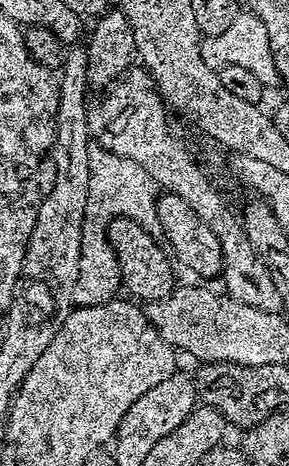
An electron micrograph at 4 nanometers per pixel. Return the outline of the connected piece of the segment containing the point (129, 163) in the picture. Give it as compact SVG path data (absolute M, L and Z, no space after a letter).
M96 144L90 145L89 192L81 230L79 272L71 296L74 307L87 307L94 302L109 302L118 295L123 283L117 253L109 242L110 222L117 218L129 218L145 229L156 229L160 225L158 197L157 182L145 168L136 164L135 160L107 152Z

